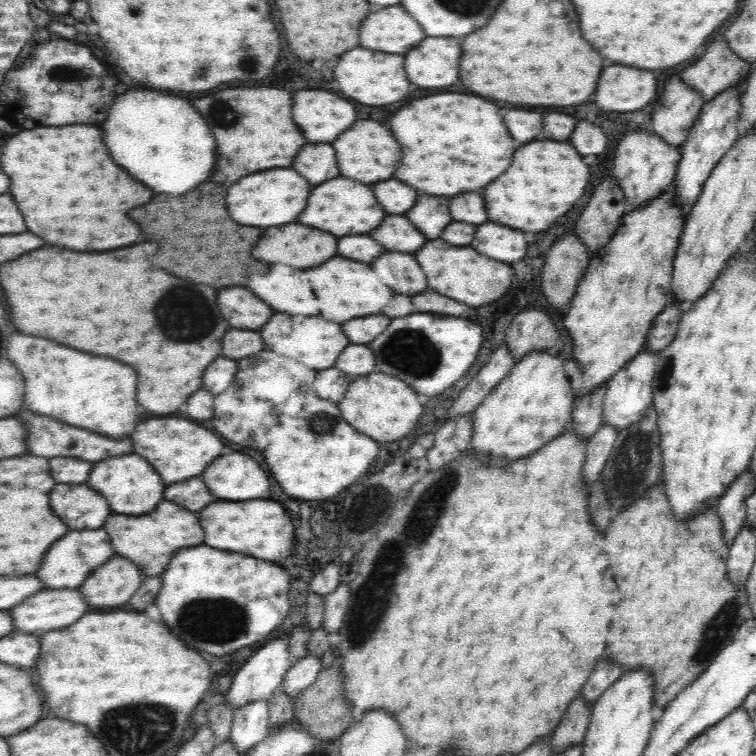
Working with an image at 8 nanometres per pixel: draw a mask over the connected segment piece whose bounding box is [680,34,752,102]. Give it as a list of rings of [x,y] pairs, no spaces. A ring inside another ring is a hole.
[[[718,34],[708,50],[702,54],[702,58],[684,68],[680,76],[686,85],[702,93],[706,102],[713,99],[724,87],[733,85],[742,77],[746,78],[750,67],[751,64],[728,48],[726,40]]]

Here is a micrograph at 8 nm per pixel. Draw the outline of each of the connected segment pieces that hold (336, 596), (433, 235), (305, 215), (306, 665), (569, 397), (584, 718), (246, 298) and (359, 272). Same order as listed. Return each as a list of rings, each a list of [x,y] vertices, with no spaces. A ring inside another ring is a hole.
[[[341,580],[340,584],[324,598],[326,610],[324,610],[325,618],[322,628],[328,633],[339,632],[345,622],[349,602],[350,585]]]
[[[418,194],[414,206],[404,214],[428,240],[440,238],[442,230],[450,224],[450,214],[444,196]]]
[[[332,178],[312,188],[306,198],[306,208],[298,214],[300,224],[306,224],[318,230],[328,230],[332,236],[366,234],[376,226],[380,226],[382,218],[384,218],[384,212],[374,200],[374,196],[370,194],[370,188],[346,178]]]
[[[306,653],[302,658],[299,658],[288,669],[284,676],[282,690],[290,693],[292,696],[298,696],[298,693],[310,686],[317,678],[322,667],[322,659],[312,653]]]
[[[546,349],[521,356],[471,414],[474,426],[470,449],[482,452],[482,456],[494,464],[502,464],[502,460],[514,460],[534,452],[569,428],[575,389],[564,371],[566,361],[559,353],[553,354]]]
[[[582,692],[568,703],[557,727],[551,733],[552,753],[584,740],[590,722],[591,708],[592,704],[586,702]]]
[[[224,288],[216,298],[218,310],[222,318],[240,330],[258,330],[272,316],[270,308],[262,304],[250,290],[246,288]]]
[[[334,256],[322,266],[306,270],[306,276],[312,284],[314,296],[318,298],[320,316],[330,322],[342,324],[348,320],[348,316],[358,318],[358,316],[380,314],[380,308],[392,298],[392,292],[376,278],[376,274],[370,270],[368,264],[358,264],[342,256]]]

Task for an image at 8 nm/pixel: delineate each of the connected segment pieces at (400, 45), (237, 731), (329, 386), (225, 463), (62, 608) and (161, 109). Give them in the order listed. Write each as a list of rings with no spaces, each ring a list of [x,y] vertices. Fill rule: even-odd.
[[[401,5],[378,8],[370,12],[358,26],[358,42],[362,48],[406,54],[410,46],[424,38],[422,28]]]
[[[258,699],[239,706],[233,714],[230,741],[238,753],[250,751],[269,731],[269,701]]]
[[[335,366],[315,371],[313,391],[316,398],[337,403],[356,377],[340,372]]]
[[[232,452],[228,456],[218,456],[210,462],[202,480],[208,490],[220,500],[252,500],[252,498],[268,498],[268,476],[266,472],[250,458],[240,452]]]
[[[40,590],[22,604],[10,608],[10,618],[16,630],[42,634],[64,628],[88,612],[88,605],[78,590]]]
[[[130,88],[130,90],[124,90],[120,94],[115,94],[111,100],[112,106],[107,108],[106,120],[100,124],[100,130],[102,130],[102,142],[112,158],[114,164],[118,164],[120,168],[124,168],[134,180],[138,180],[140,184],[148,186],[152,192],[158,192],[158,194],[182,194],[182,192],[188,192],[192,190],[196,184],[200,184],[202,180],[206,180],[206,176],[212,172],[214,168],[214,136],[210,132],[210,128],[206,126],[206,122],[198,116],[198,112],[182,98],[176,98],[176,96],[166,96],[166,94],[158,94],[158,92],[152,92],[152,90],[138,90],[138,88]]]

